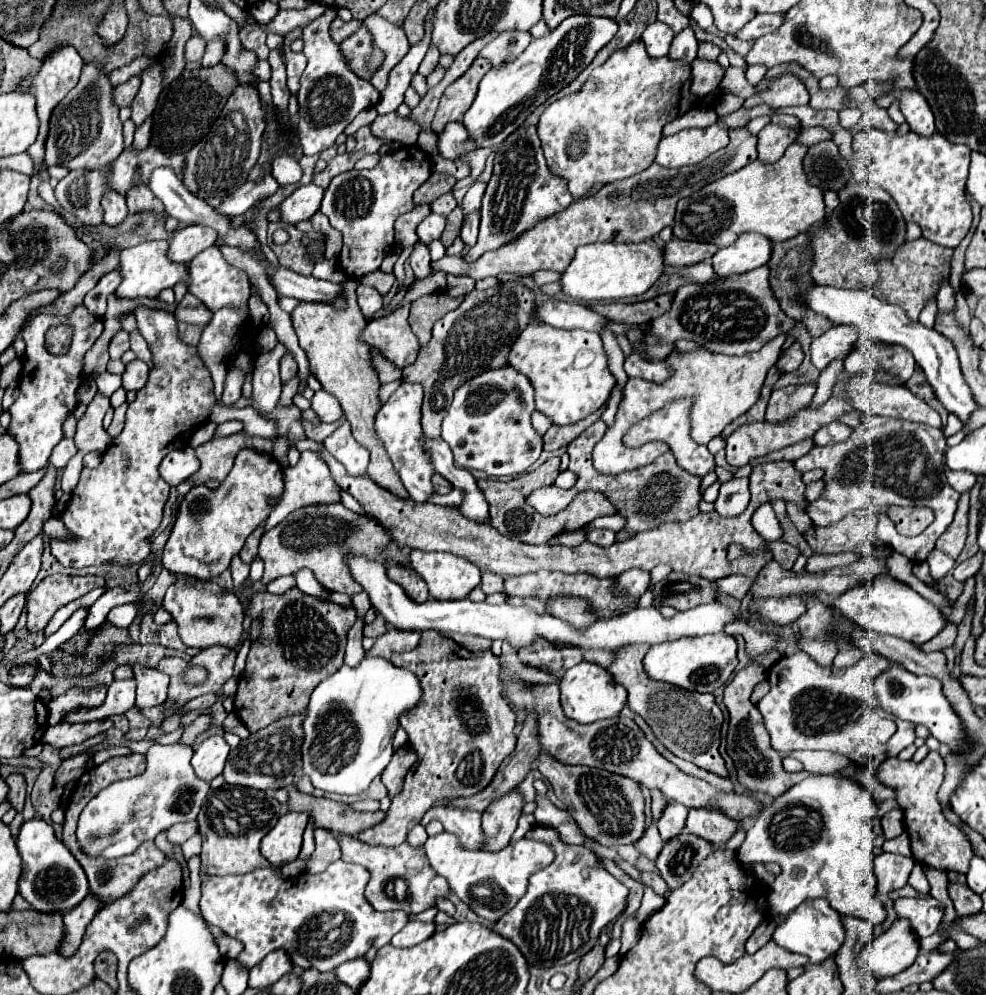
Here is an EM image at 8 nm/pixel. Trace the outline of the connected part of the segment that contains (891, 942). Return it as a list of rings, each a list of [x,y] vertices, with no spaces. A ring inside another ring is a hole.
[[[897,917],[893,925],[875,937],[859,955],[859,963],[865,965],[877,979],[897,975],[907,969],[919,953],[919,939],[915,937],[907,919]]]

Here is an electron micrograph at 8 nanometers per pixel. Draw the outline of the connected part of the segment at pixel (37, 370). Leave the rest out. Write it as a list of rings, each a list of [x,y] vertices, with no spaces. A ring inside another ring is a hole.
[[[85,305],[75,307],[71,315],[37,315],[31,319],[31,323],[23,329],[21,337],[27,343],[27,351],[23,357],[23,375],[19,381],[19,397],[11,405],[11,425],[7,433],[19,443],[21,447],[21,469],[23,471],[35,471],[41,467],[47,467],[47,459],[53,451],[53,447],[63,439],[63,423],[65,419],[75,411],[77,407],[77,389],[85,379],[83,373],[83,357],[93,347],[97,337],[103,333],[103,319],[95,317]],[[69,323],[75,329],[73,343],[67,355],[55,357],[45,349],[45,331],[51,325]]]

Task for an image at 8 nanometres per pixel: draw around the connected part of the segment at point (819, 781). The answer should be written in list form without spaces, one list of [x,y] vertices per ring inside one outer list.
[[[809,775],[761,811],[755,825],[747,831],[743,845],[737,849],[737,859],[745,865],[769,861],[781,865],[781,875],[777,875],[777,879],[771,883],[771,915],[787,915],[795,911],[803,901],[821,897],[827,899],[839,915],[865,919],[875,927],[887,919],[887,911],[877,899],[877,879],[873,873],[873,841],[877,839],[877,835],[871,829],[871,821],[875,815],[877,805],[857,781],[837,775]]]

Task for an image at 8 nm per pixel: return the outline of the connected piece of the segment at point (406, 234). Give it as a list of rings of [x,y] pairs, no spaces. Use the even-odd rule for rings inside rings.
[[[417,205],[413,211],[409,211],[407,215],[401,215],[395,221],[395,245],[399,247],[407,247],[407,245],[415,245],[417,243],[417,233],[415,227],[431,213],[429,205]]]

